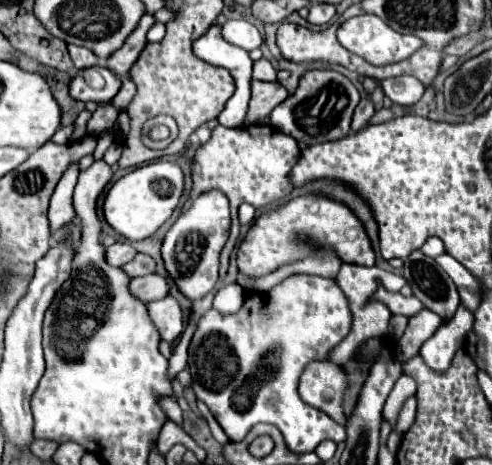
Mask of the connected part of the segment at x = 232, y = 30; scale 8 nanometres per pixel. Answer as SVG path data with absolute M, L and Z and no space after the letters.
M219 19L217 23L221 25L221 35L237 47L251 51L263 43L257 27L245 19L239 19L239 21L237 19Z

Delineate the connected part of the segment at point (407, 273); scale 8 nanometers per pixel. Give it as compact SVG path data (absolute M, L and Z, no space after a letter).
M413 251L403 261L403 277L413 289L413 295L441 319L451 319L461 303L453 279L441 271L435 259L421 251Z

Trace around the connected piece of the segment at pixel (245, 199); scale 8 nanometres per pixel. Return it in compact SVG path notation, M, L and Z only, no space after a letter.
M217 125L213 129L211 139L201 145L193 159L193 191L191 199L185 203L183 211L189 209L189 203L209 189L221 189L231 203L231 233L221 251L219 275L227 273L229 255L239 237L239 221L237 221L237 207L241 203L251 203L253 207L265 207L277 203L293 191L293 183L289 183L289 171L297 163L301 151L293 137L277 130L271 125L241 125L237 129Z

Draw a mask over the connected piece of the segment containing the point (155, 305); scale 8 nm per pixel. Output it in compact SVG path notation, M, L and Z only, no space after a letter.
M167 295L165 299L149 303L149 315L151 315L153 323L157 325L163 341L173 343L175 339L181 337L181 333L183 333L183 315L181 315L179 303L171 295Z

